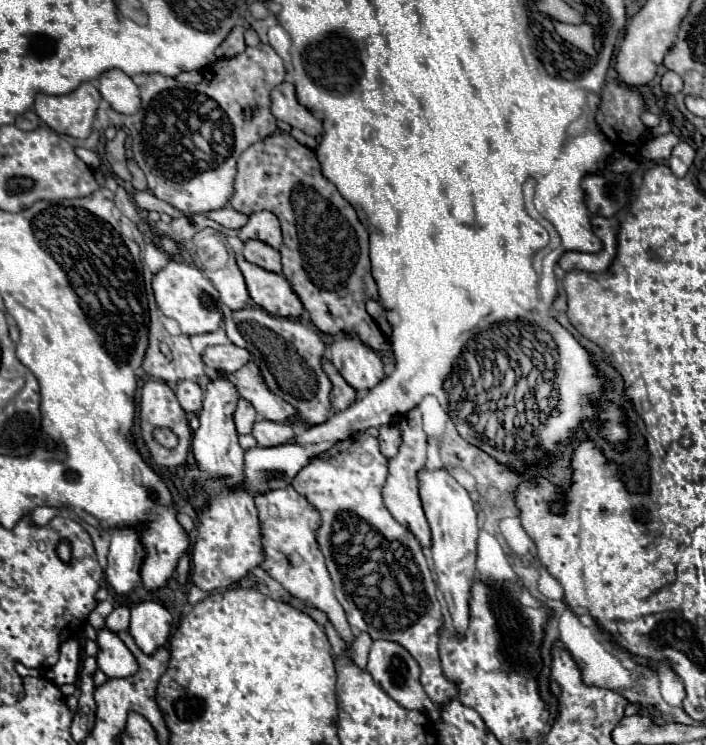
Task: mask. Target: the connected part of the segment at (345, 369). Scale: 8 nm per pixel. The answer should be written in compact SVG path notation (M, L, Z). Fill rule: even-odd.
M355 335L335 337L329 353L335 369L355 391L373 389L385 377L381 359Z

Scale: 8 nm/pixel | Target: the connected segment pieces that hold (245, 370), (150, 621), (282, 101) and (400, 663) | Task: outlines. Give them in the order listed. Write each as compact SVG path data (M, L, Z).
M253 361L245 363L239 371L231 373L229 381L235 385L237 393L255 407L261 419L285 423L287 419L295 417L295 409L291 409L291 405L287 405L285 401L279 401L279 397L269 391L259 373L259 367Z
M155 601L139 603L131 609L129 633L145 655L153 655L169 639L171 613Z
M285 81L271 91L271 113L275 119L285 121L291 127L301 129L311 137L317 137L323 133L323 123L319 121L319 117L315 117L311 111L299 105L293 83Z
M373 641L371 651L369 651L369 663L367 663L367 671L373 677L373 681L377 685L381 685L381 689L395 699L401 707L405 709L415 709L425 713L431 721L439 721L441 717L441 709L427 697L427 693L423 693L423 687L419 685L419 665L417 661L407 653L407 649L403 649L401 645L395 645L391 641Z

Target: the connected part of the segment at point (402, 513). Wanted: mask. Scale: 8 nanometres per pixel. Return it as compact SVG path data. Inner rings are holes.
M411 409L409 413L401 415L395 423L401 429L401 445L399 445L399 453L389 461L389 477L383 487L383 501L385 501L385 507L389 509L389 513L395 517L395 521L399 521L403 527L407 527L423 549L429 549L431 531L429 531L429 525L427 525L427 519L425 519L425 513L423 513L423 507L419 501L419 489L417 489L417 481L415 481L415 473L419 469L423 469L425 459L427 459L427 435L423 433L421 413L419 413L419 409Z

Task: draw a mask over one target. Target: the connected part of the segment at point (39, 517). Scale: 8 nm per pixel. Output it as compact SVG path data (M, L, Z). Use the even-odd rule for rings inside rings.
M39 507L39 509L35 509L33 513L31 513L31 523L35 525L35 527L43 527L43 525L47 525L53 517L57 517L61 511L59 509L55 509L55 507Z

